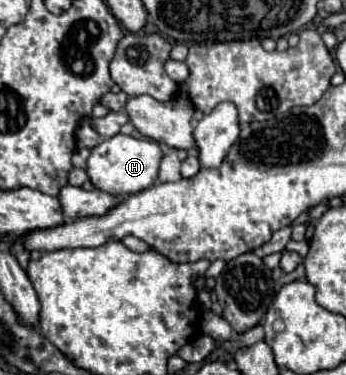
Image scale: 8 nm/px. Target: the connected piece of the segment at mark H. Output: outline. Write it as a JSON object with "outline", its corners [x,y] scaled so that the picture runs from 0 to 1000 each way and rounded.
{"outline":[[[338,355],[332,365],[303,371],[275,397],[263,397],[263,419],[251,429],[251,467],[263,488],[292,509],[327,520],[390,520],[448,488],[465,419],[471,408],[460,397],[460,381]]]}

